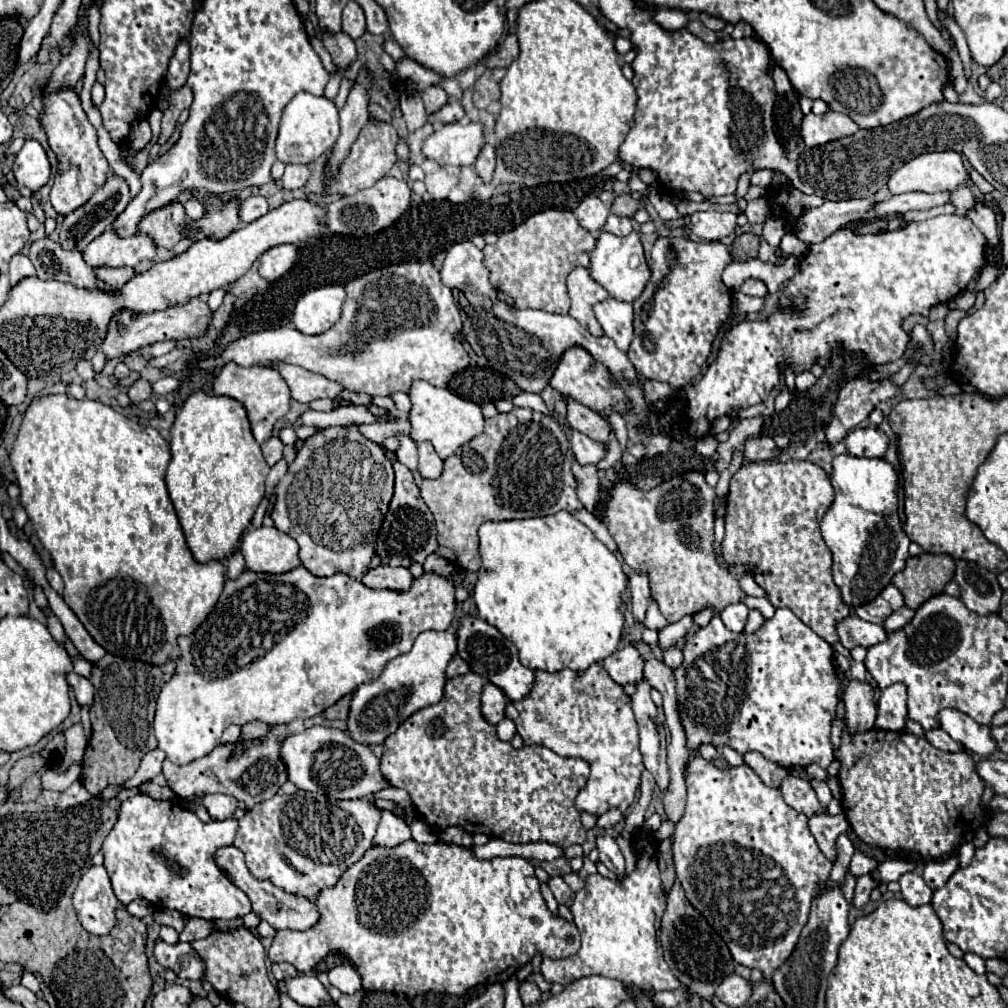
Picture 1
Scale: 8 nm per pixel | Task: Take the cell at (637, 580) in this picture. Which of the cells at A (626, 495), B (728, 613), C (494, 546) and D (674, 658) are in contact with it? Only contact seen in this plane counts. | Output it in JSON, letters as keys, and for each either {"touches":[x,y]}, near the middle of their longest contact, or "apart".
{"A":{"touches":[648,579]},"B":"apart","C":{"touches":[627,583]},"D":"apart"}

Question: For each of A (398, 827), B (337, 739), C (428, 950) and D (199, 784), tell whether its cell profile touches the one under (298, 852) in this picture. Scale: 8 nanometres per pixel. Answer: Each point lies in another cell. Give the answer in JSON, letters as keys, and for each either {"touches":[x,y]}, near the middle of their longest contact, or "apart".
{"A":{"touches":[376,828]},"B":{"touches":[333,797]},"C":{"touches":[342,874]},"D":{"touches":[262,801]}}

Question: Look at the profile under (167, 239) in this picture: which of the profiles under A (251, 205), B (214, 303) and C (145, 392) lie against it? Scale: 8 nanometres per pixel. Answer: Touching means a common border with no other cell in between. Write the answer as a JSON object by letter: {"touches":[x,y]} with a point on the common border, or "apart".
{"A":"apart","B":"apart","C":"apart"}

